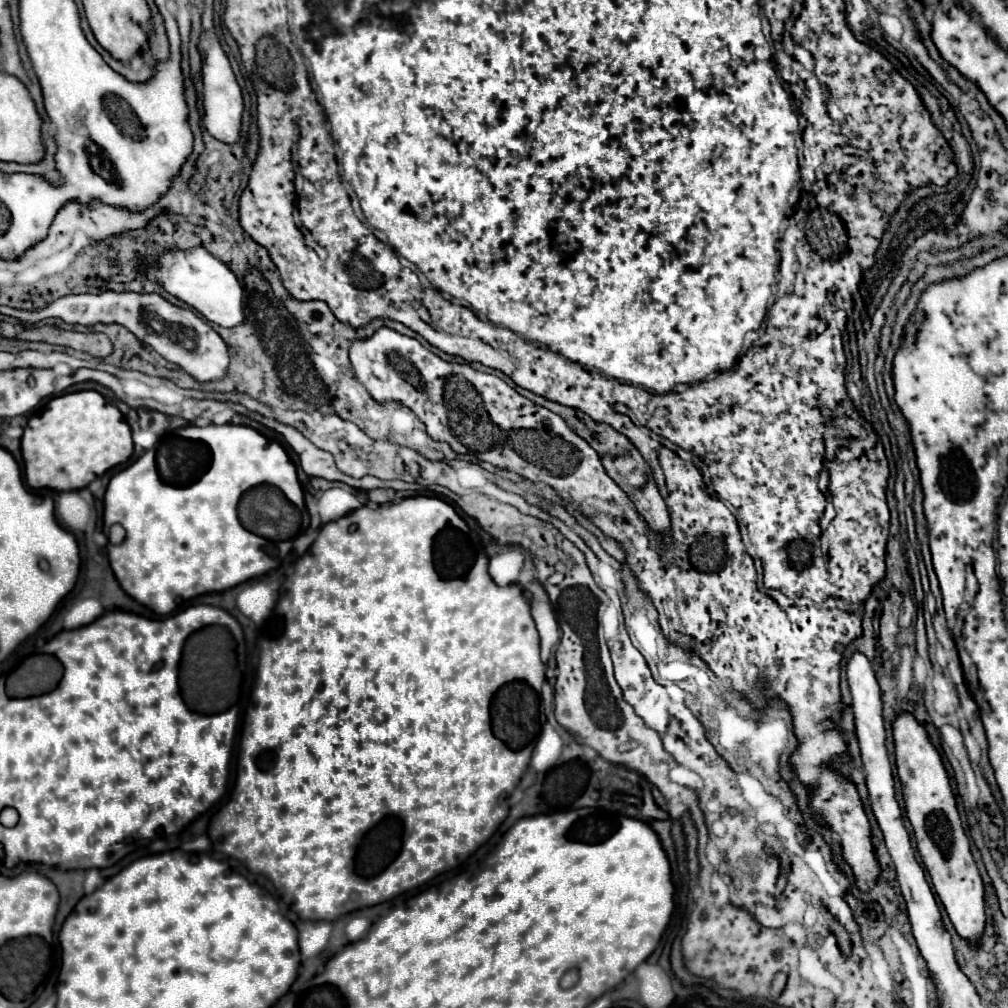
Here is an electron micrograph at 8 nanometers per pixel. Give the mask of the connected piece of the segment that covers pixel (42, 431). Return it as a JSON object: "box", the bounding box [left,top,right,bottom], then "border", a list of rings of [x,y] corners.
{"box":[22,390,134,492],"border":[[[94,390],[70,392],[64,396],[52,398],[42,410],[38,410],[36,416],[30,416],[28,426],[24,428],[24,436],[22,436],[22,458],[26,466],[24,470],[26,482],[34,490],[38,488],[52,488],[56,492],[82,490],[94,478],[102,476],[112,466],[126,462],[132,456],[132,450],[134,450],[132,430],[126,418],[114,404],[106,402],[106,398]]]}

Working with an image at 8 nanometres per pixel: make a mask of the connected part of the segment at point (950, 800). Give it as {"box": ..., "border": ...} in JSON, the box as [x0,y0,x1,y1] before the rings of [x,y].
{"box":[892,712,984,942],"border":[[[900,712],[892,724],[896,746],[896,770],[902,782],[906,814],[914,828],[916,844],[922,854],[924,866],[932,878],[932,886],[940,896],[956,932],[968,942],[976,942],[984,932],[984,886],[976,862],[970,852],[970,840],[964,834],[956,798],[950,788],[950,778],[934,748],[924,724],[914,714]]]}

